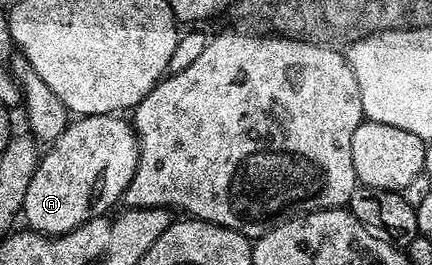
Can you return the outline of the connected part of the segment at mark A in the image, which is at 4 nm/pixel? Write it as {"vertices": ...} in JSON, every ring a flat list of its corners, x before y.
{"vertices":[[105,113,91,117,79,116,71,120,55,141,49,142,50,149,41,154,32,183,28,183,28,195,24,195,21,216,35,233,45,233,48,237,58,237,61,233,72,231,97,217,107,216,115,208,117,201,126,196,128,183,136,173,138,162,138,135,133,124,125,121,125,116]]}

